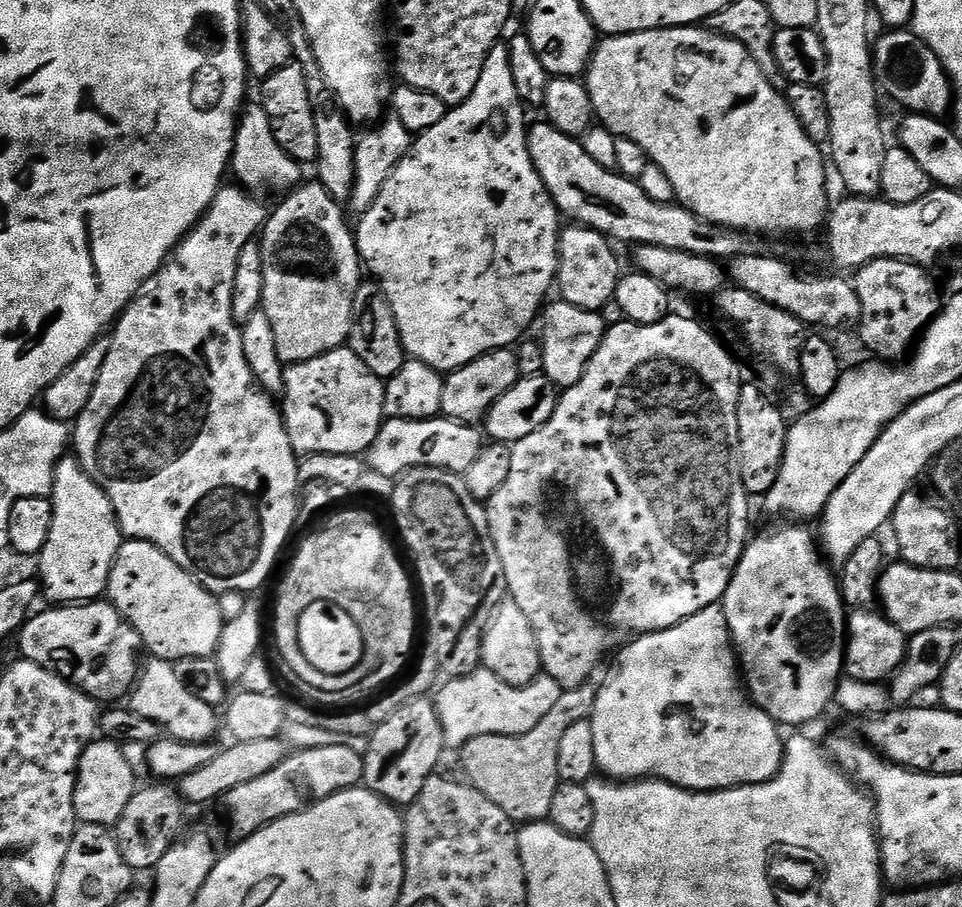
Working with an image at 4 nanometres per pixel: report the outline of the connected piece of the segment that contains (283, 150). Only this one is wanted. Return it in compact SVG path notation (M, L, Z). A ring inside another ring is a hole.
M249 103L243 109L242 115L236 125L236 141L234 142L234 150L232 151L231 171L236 171L236 176L241 185L245 189L251 190L256 194L264 194L260 192L280 192L287 193L289 190L297 187L301 183L300 168L291 160L289 149L282 143L281 137L272 128L273 117L270 115L269 109L263 103Z

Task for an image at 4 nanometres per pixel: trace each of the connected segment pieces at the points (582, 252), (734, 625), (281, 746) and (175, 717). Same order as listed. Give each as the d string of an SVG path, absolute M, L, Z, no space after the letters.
M568 226L560 234L560 271L558 273L558 292L568 304L579 308L601 310L616 295L616 283L620 280L622 269L612 253L613 245L600 232L583 226Z
M784 522L781 528L772 528L769 532L764 532L761 536L753 535L749 539L742 558L736 567L736 573L732 575L730 586L726 590L722 601L722 607L726 614L728 629L732 635L732 646L736 649L739 667L742 669L742 680L746 685L746 691L752 703L758 705L770 718L775 720L777 725L784 724L808 724L811 720L816 720L836 699L836 684L842 678L844 672L844 650L846 647L846 629L848 626L848 616L846 615L846 605L844 595L840 592L837 573L832 573L829 561L822 555L818 547L817 537L800 522Z
M280 736L257 738L254 742L232 742L229 745L229 748L221 747L213 761L206 762L206 766L179 780L178 791L189 805L219 801L237 786L251 782L253 778L262 778L262 774L270 774L270 770L274 770L274 766L278 766L290 754L289 745Z
M149 659L143 665L142 671L136 681L136 687L130 693L130 711L138 714L142 718L150 718L155 724L160 725L161 729L171 739L181 740L182 742L190 742L191 744L207 744L215 741L217 738L216 731L221 731L222 720L218 715L217 709L211 708L206 702L202 702L202 698L198 698L198 694L194 694L190 690L190 686L186 686L186 682L182 682L182 678L178 678L176 666L170 660Z

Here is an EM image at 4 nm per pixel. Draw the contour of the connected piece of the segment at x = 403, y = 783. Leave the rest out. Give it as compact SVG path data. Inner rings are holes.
M428 698L408 700L367 737L366 747L362 753L363 787L378 794L390 804L412 804L418 798L418 794L422 794L426 778L433 776L439 769L436 767L439 766L444 751L446 745L442 734L442 722L436 713L435 703Z

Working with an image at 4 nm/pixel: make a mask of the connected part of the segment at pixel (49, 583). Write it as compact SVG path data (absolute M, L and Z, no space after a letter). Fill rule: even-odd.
M72 458L61 460L59 466L56 467L56 477L54 478L54 486L52 487L50 499L52 501L52 529L50 530L50 538L46 538L46 546L39 555L40 574L38 579L42 585L43 599L45 601L48 599L48 602L91 602L99 600L102 594L108 591L108 574L116 561L116 549L118 547L118 539L116 540L116 536L118 537L118 525L116 515L114 514L114 506L109 504L108 495L84 473L83 466Z

